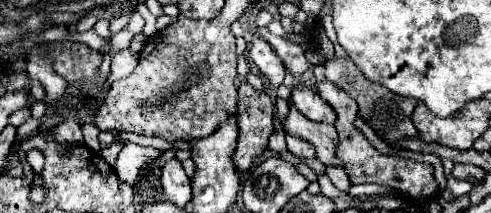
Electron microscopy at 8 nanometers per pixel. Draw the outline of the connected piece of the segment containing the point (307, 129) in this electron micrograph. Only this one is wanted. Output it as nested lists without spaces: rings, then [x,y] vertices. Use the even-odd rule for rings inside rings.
[[[291,107],[285,129],[287,129],[287,133],[293,133],[295,137],[311,143],[317,151],[317,155],[315,155],[317,161],[321,161],[323,165],[343,167],[343,161],[337,159],[337,155],[335,155],[335,147],[337,147],[335,125],[313,123],[313,121],[301,117],[301,113],[295,107]]]

